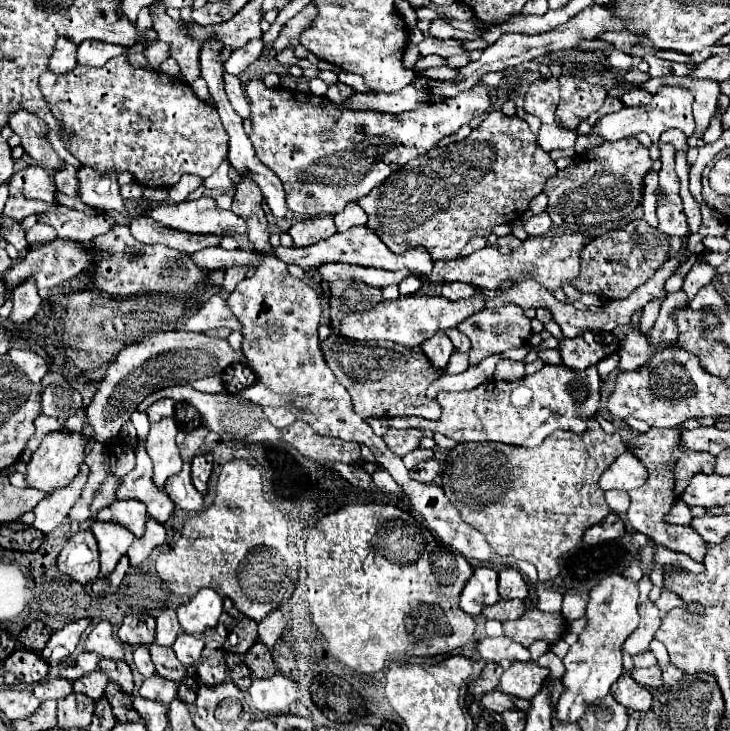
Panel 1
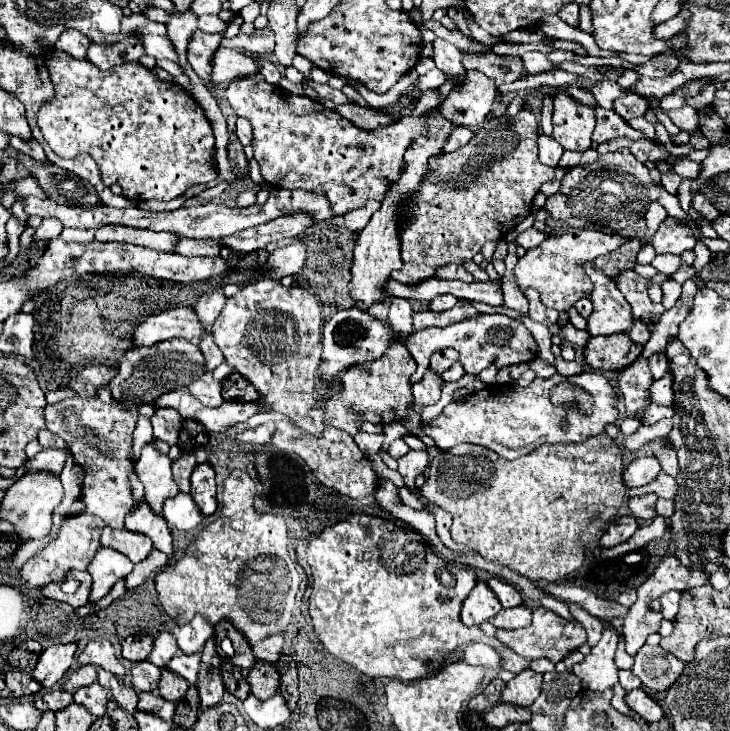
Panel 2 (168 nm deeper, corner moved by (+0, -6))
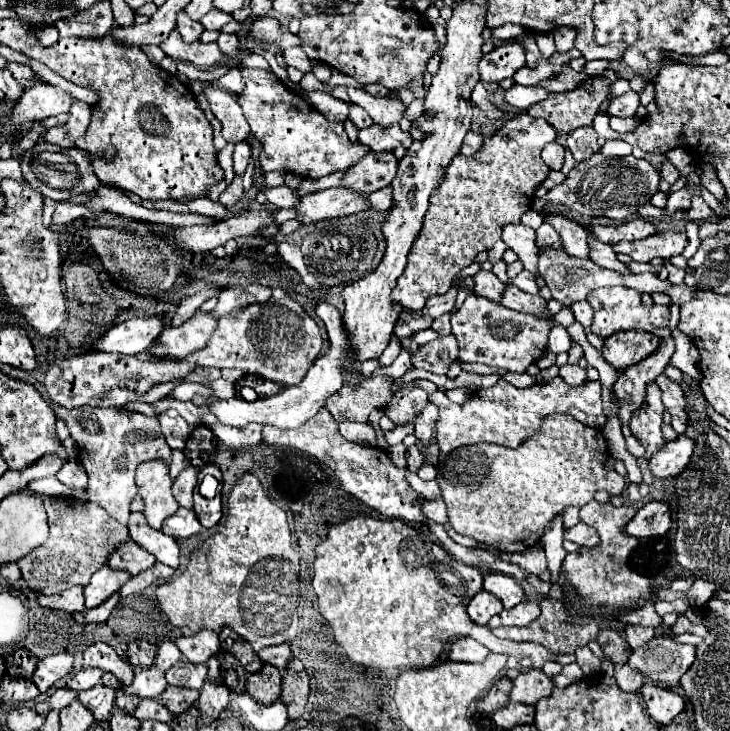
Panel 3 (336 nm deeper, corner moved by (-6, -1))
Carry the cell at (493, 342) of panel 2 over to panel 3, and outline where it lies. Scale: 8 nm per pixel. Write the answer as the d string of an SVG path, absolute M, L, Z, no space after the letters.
M469 295L461 309L457 309L451 317L451 333L459 341L461 361L463 363L483 363L497 369L507 369L515 373L525 373L525 369L541 359L547 349L547 335L551 331L551 323L559 323L561 327L569 327L575 323L575 315L569 307L563 307L551 319L535 319L533 315L505 309L499 303L491 303L483 297Z

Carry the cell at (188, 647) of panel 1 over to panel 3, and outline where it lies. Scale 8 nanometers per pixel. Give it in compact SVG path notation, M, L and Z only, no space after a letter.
M181 661L175 667L167 671L167 683L169 685L179 685L179 687L189 687L189 689L201 689L203 681L207 679L207 665L195 665Z

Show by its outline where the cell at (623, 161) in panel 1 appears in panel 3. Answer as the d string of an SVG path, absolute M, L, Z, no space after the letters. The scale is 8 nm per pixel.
M595 153L591 159L577 163L565 183L547 191L545 197L533 201L535 211L543 211L547 203L567 205L583 217L609 217L615 221L625 221L637 217L637 209L651 201L651 197L659 191L661 173L655 165L645 159L635 159L633 155L625 157L605 157L603 153Z

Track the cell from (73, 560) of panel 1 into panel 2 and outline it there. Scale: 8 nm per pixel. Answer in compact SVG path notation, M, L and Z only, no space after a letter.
M71 572L65 580L65 584L49 584L41 592L49 600L65 602L73 608L85 606L89 600L89 574L87 572Z

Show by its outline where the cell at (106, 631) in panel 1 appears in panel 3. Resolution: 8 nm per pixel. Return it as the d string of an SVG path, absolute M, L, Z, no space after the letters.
M93 643L85 649L83 667L99 667L101 671L113 673L123 685L129 685L133 681L133 667L127 659L119 657L115 649L107 643Z

